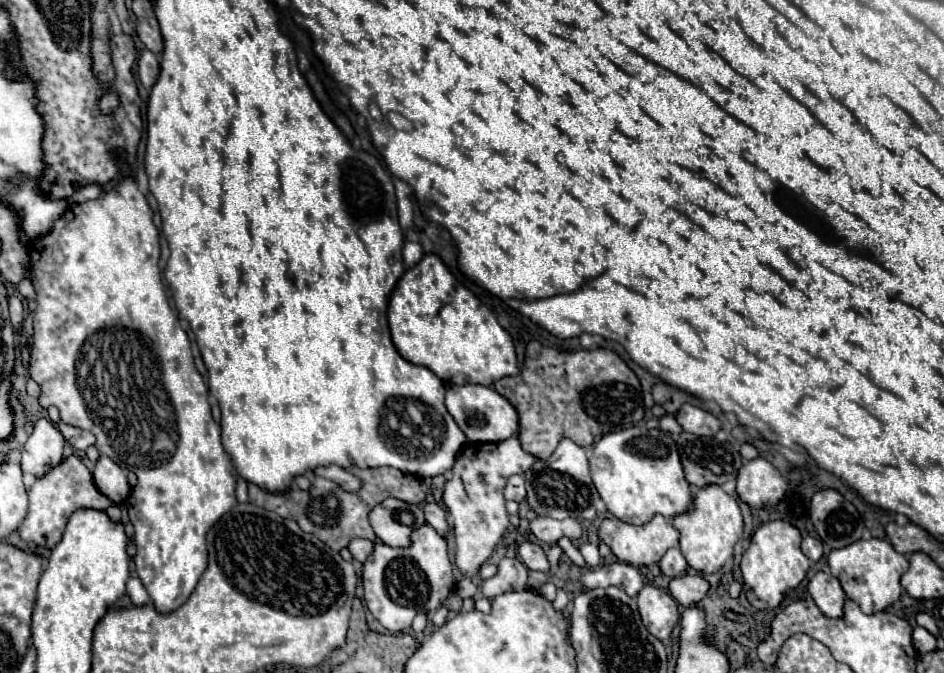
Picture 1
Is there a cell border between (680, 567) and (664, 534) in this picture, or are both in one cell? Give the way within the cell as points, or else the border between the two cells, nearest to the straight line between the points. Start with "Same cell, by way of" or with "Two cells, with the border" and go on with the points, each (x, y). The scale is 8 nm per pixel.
Two cells, with the border (658, 563), (663, 558), (663, 555), (665, 555), (665, 553), (669, 549), (671, 549), (671, 547), (676, 547), (679, 545)

